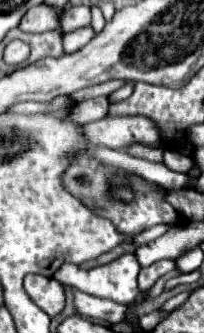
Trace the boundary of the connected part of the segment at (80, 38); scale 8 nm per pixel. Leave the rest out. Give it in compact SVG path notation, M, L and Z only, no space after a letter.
M84 27L84 29L76 29L72 33L64 35L64 51L66 53L76 53L80 51L84 45L90 43L90 39L94 37L92 27Z

